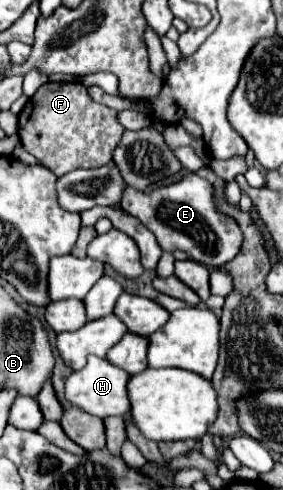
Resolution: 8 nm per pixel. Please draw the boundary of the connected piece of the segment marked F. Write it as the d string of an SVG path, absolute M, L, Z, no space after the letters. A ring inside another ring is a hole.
M45 83L28 100L18 119L21 145L55 175L109 165L111 153L125 131L117 123L115 111L95 103L81 83Z

